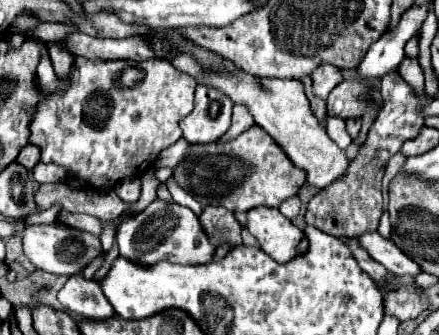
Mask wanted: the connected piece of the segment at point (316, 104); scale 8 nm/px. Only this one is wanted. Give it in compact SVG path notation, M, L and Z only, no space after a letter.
M307 76L307 78L299 78L299 80L301 80L303 86L305 86L305 94L307 94L309 102L311 102L311 110L313 110L313 114L323 122L323 120L325 120L325 100L321 100L321 98L317 98L317 96L313 94L313 90L311 90L311 76Z

